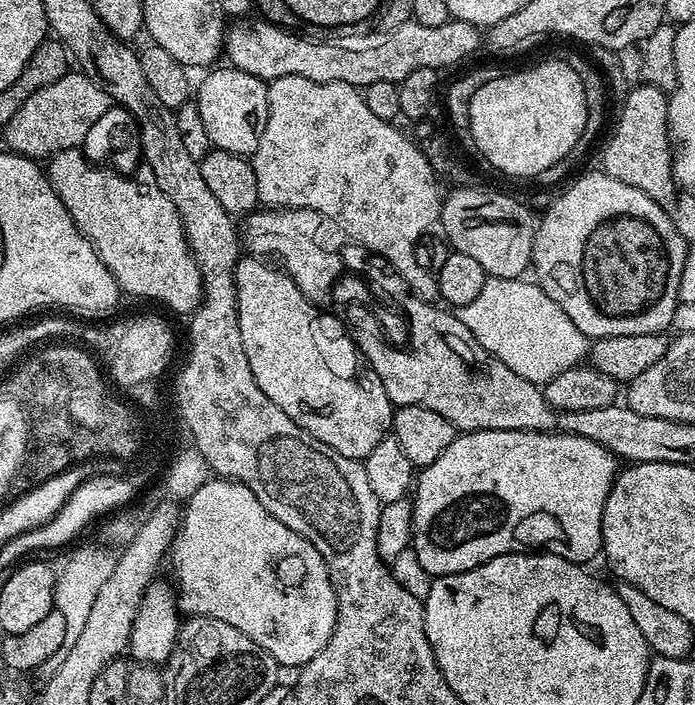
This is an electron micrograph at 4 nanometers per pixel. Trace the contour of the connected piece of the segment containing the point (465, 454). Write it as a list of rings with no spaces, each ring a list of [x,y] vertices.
[[[478,430],[477,432],[460,432],[434,458],[432,464],[427,464],[415,477],[414,495],[412,502],[412,542],[411,551],[422,562],[422,570],[426,570],[433,576],[449,576],[466,570],[474,570],[474,566],[482,566],[490,562],[490,558],[498,558],[507,552],[522,552],[525,550],[543,550],[552,552],[555,556],[566,558],[570,562],[584,566],[595,556],[599,557],[602,552],[600,527],[602,526],[602,510],[606,506],[606,498],[612,489],[612,483],[616,481],[618,471],[617,457],[613,456],[606,446],[598,442],[590,442],[590,438],[582,438],[578,434],[569,432],[523,432],[522,430]]]

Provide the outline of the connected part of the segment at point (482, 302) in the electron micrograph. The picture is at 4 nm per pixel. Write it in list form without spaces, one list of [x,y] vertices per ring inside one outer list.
[[[489,276],[488,281],[482,286],[482,291],[478,293],[478,298],[474,298],[474,302],[459,309],[458,315],[462,326],[466,326],[466,330],[470,330],[470,334],[478,338],[478,342],[491,356],[506,362],[506,366],[510,366],[514,374],[526,378],[537,386],[549,384],[558,374],[577,367],[583,361],[580,359],[583,356],[585,359],[590,352],[589,337],[584,336],[582,330],[578,330],[578,326],[570,322],[570,318],[566,318],[562,306],[558,306],[558,302],[550,298],[550,294],[543,292],[539,284],[528,278],[511,280]]]

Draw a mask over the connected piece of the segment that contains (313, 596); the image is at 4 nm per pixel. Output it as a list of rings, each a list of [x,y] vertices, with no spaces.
[[[210,478],[193,496],[187,498],[182,508],[180,527],[177,528],[176,536],[172,539],[170,560],[171,558],[172,572],[176,575],[174,588],[178,593],[178,607],[181,613],[187,614],[189,617],[218,618],[218,622],[226,622],[226,626],[234,626],[234,630],[242,630],[242,634],[246,634],[262,650],[269,652],[276,659],[277,665],[284,667],[285,664],[286,667],[293,668],[293,670],[310,662],[310,658],[314,658],[314,654],[318,654],[318,650],[322,650],[322,646],[326,646],[336,621],[336,591],[328,577],[326,562],[322,558],[322,554],[318,554],[318,550],[314,550],[314,546],[305,536],[290,530],[290,526],[282,526],[282,522],[278,522],[278,518],[274,518],[274,514],[270,514],[270,510],[266,510],[266,506],[262,506],[262,502],[258,502],[258,498],[254,498],[252,491],[239,484],[237,480]]]

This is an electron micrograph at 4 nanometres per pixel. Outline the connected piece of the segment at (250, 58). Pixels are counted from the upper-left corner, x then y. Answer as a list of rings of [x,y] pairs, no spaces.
[[[256,18],[253,24],[236,22],[227,29],[224,37],[223,55],[233,68],[254,74],[259,80],[271,82],[283,76],[310,78],[310,82],[346,82],[363,90],[370,82],[394,82],[399,84],[406,74],[414,70],[434,68],[443,70],[471,52],[482,48],[482,32],[477,25],[461,20],[448,19],[442,26],[422,26],[409,22],[371,38],[360,38],[352,44],[340,45],[330,42],[307,40],[302,34],[289,32],[278,24],[270,24]]]

